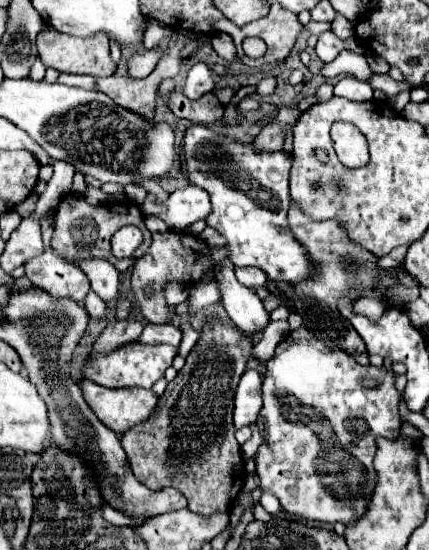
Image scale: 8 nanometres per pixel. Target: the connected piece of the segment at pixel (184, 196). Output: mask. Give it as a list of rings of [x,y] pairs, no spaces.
[[[187,185],[169,195],[165,205],[157,205],[151,195],[141,203],[141,209],[145,215],[157,215],[165,219],[169,229],[183,231],[189,223],[205,219],[211,213],[209,195],[205,189],[197,185]]]

